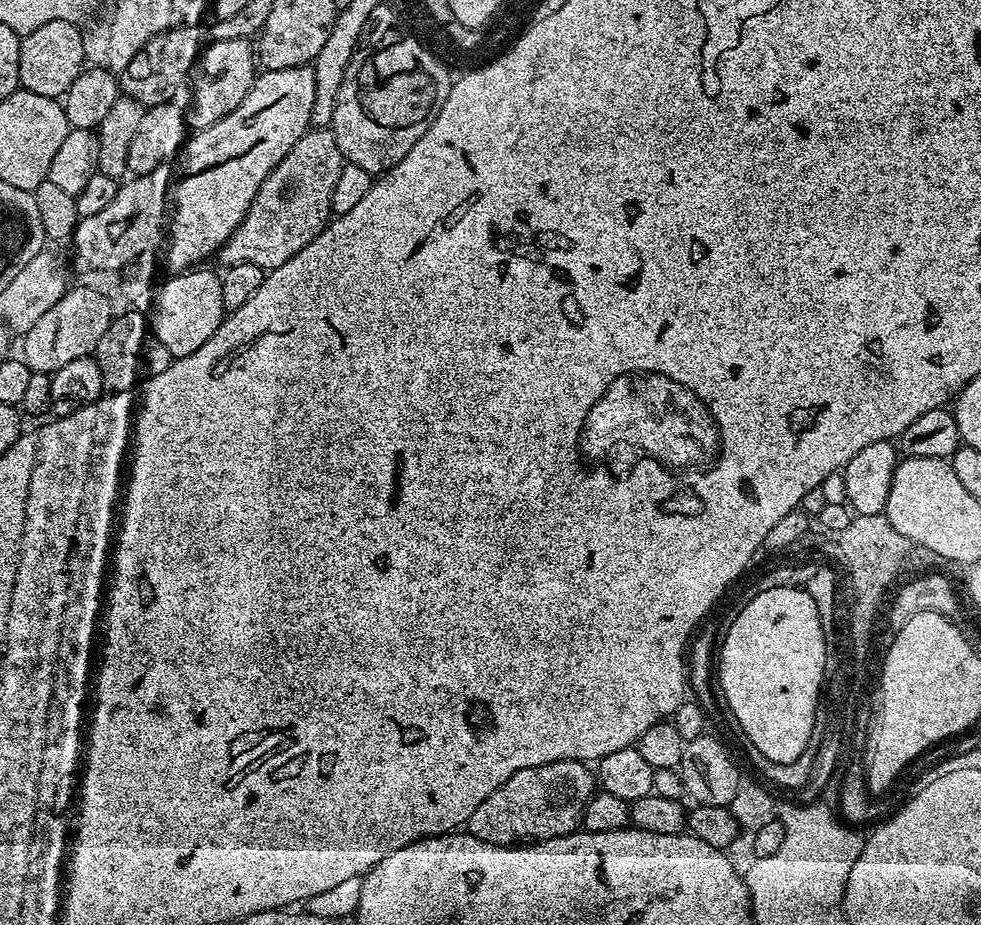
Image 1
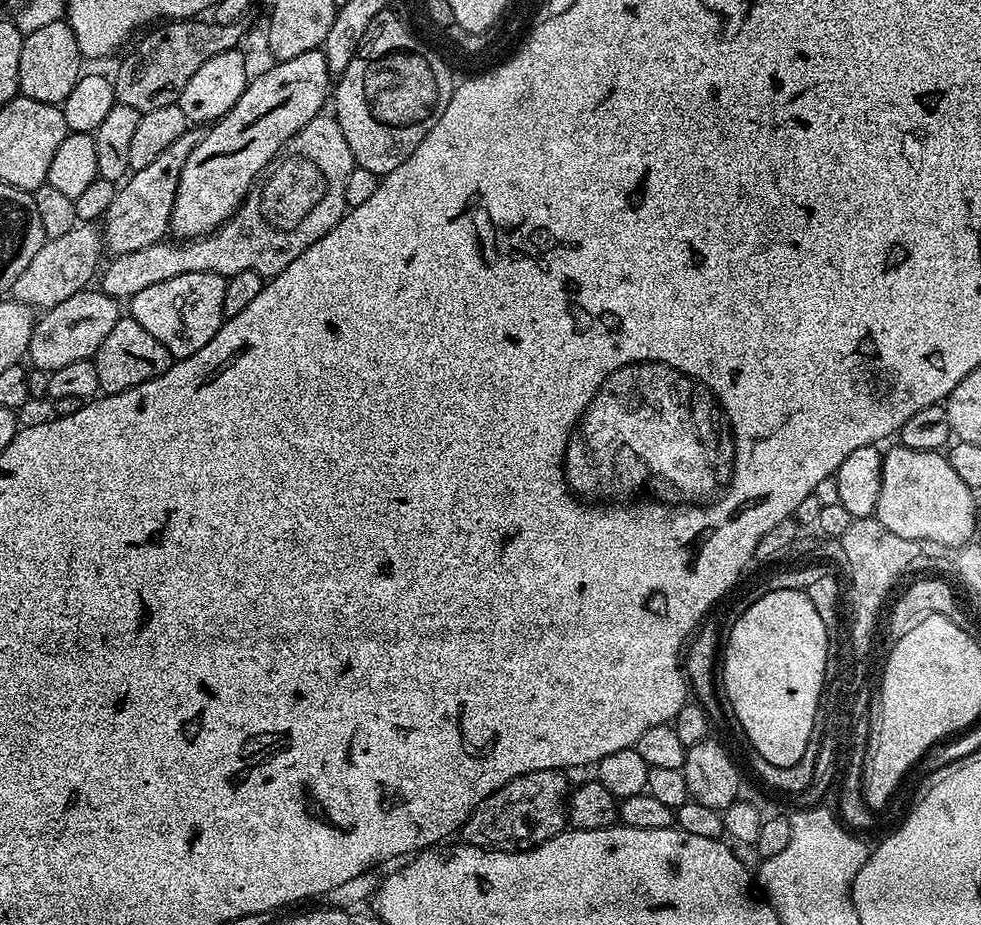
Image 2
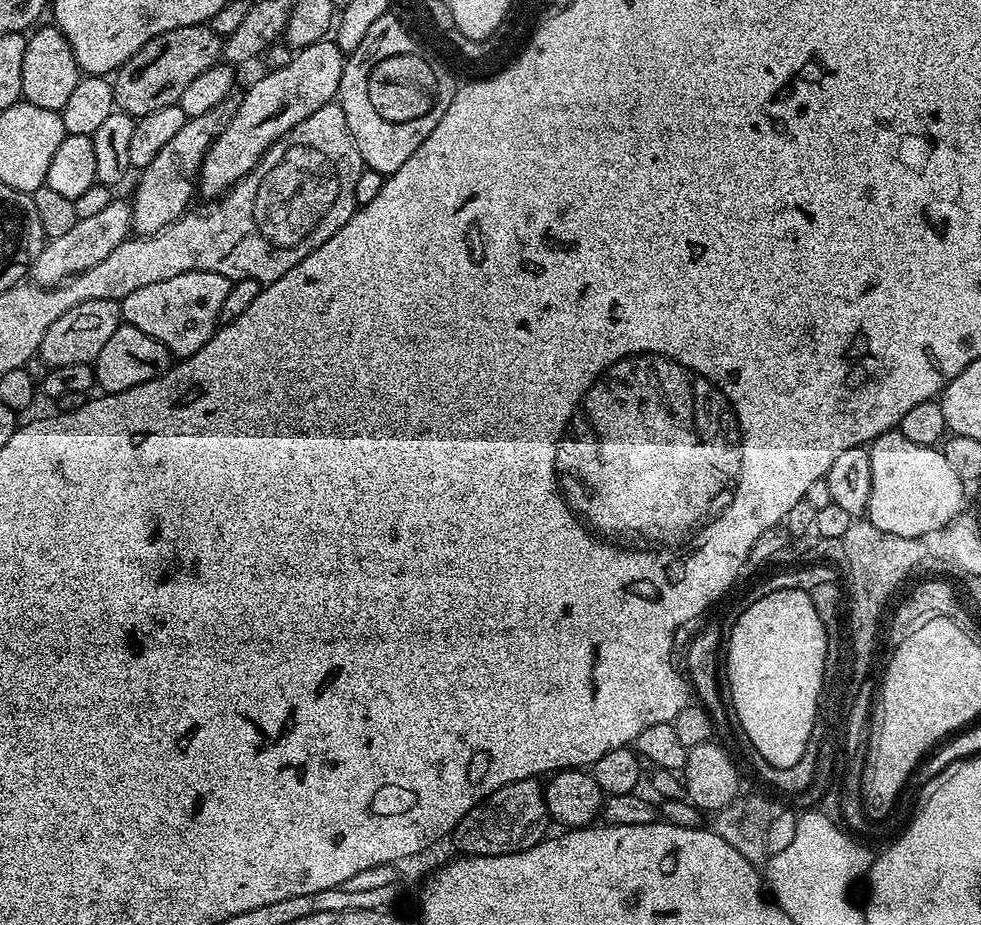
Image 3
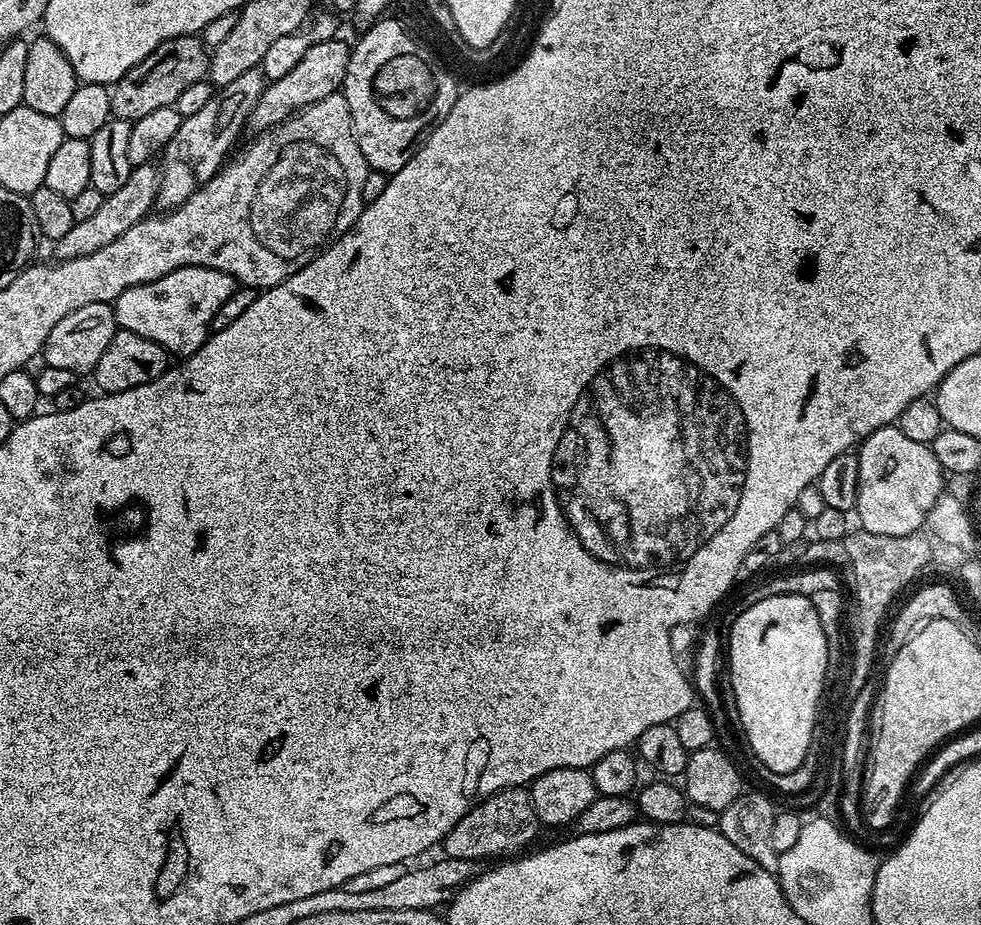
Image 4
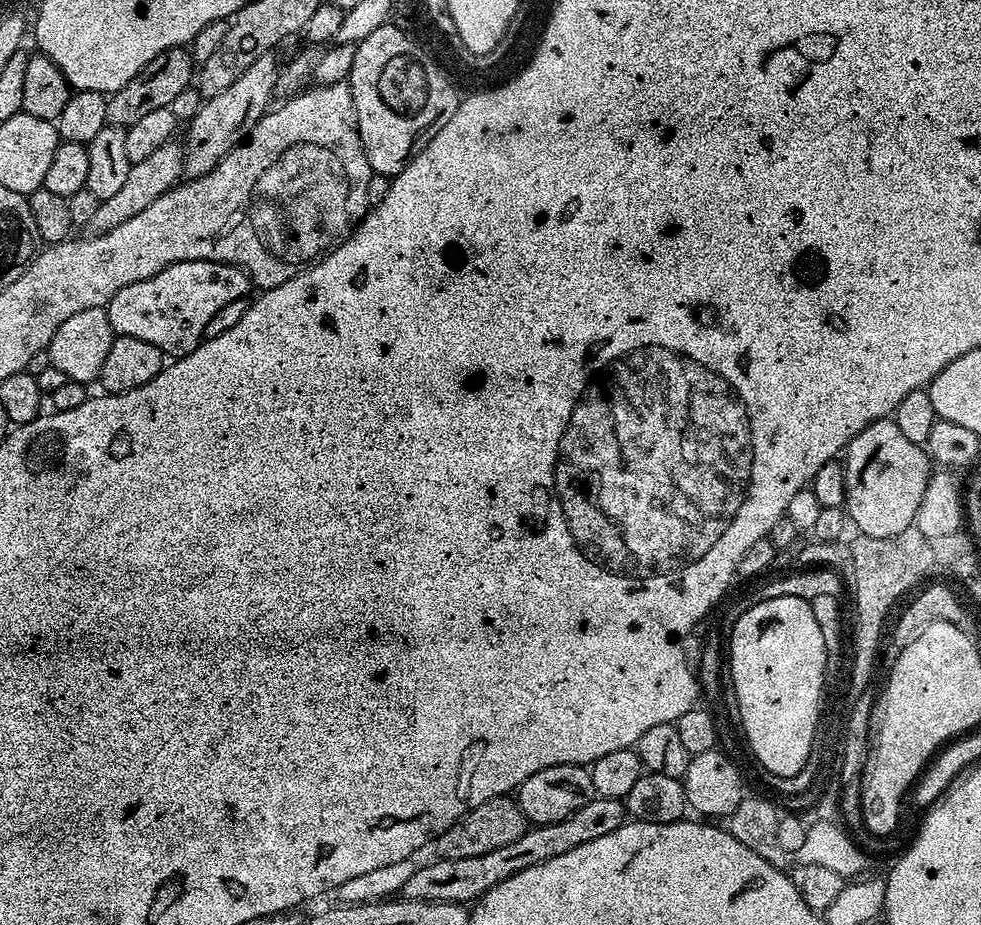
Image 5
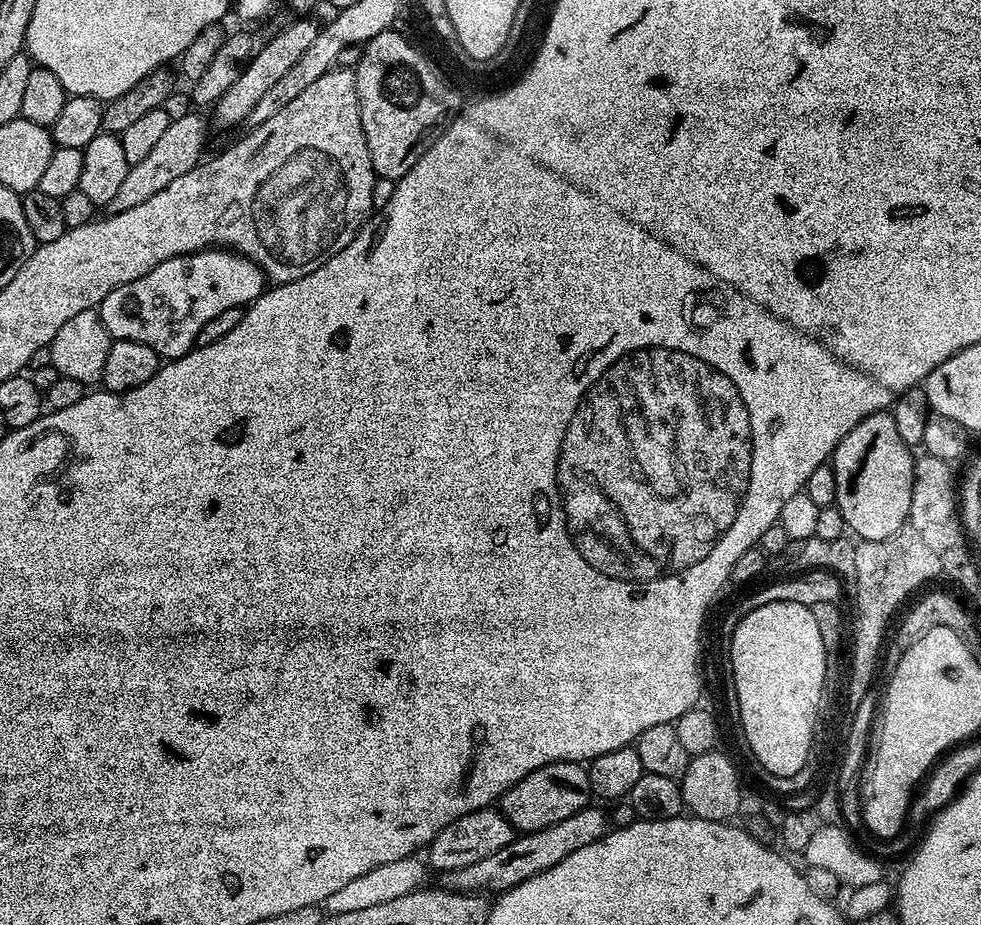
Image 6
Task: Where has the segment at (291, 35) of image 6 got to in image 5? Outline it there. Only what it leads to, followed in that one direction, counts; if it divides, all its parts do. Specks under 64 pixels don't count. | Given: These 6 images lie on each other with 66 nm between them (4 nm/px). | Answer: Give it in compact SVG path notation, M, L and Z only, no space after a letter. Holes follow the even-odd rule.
M275 51L262 54L262 58L252 63L242 78L236 79L227 90L222 90L222 94L207 97L201 103L198 114L187 121L188 137L182 140L185 177L201 176L214 170L214 166L218 166L218 162L222 162L230 150L240 145L252 127L269 111L273 103L271 100L276 96L276 83L282 67L281 61L276 61L276 55Z

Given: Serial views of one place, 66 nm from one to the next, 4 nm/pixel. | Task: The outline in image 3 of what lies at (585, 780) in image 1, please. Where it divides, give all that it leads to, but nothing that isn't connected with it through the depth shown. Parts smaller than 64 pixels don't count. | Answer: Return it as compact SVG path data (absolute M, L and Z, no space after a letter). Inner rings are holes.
M539 779L519 780L502 786L490 794L462 822L458 822L454 839L465 856L505 856L525 852L545 839L544 832L550 825L550 817L544 801L544 789Z

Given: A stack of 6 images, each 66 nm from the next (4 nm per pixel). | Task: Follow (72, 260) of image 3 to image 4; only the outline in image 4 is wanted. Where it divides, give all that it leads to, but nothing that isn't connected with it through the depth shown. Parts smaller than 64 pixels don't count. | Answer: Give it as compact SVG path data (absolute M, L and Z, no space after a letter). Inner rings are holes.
M155 163L135 165L130 178L126 178L126 183L123 184L121 189L105 195L101 209L93 217L86 218L83 222L76 222L69 234L55 241L55 257L69 260L70 258L92 254L95 250L108 246L119 235L124 234L126 230L130 230L130 226L134 226L153 211L159 189L160 168Z

